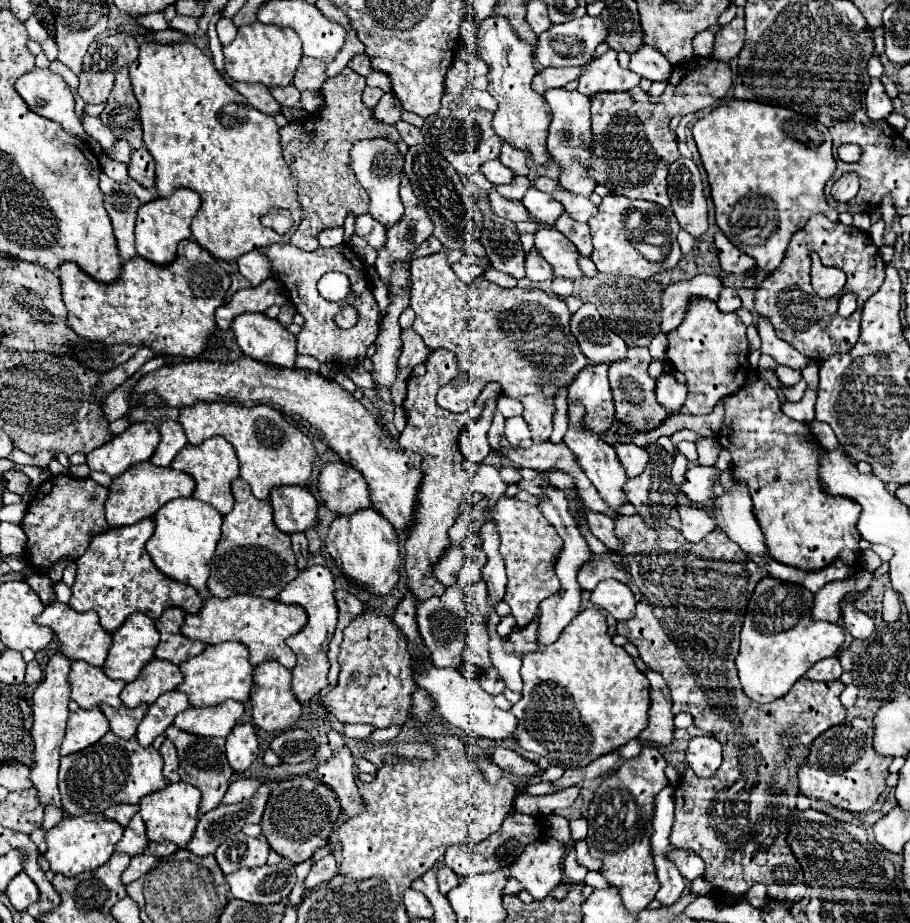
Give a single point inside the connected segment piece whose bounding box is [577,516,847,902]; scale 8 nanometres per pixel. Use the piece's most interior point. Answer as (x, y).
(691, 598)

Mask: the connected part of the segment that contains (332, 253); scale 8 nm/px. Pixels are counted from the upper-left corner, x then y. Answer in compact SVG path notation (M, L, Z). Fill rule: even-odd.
M271 244L267 248L261 248L261 252L267 254L271 260L271 272L277 280L289 288L289 300L295 304L297 312L303 316L303 326L301 332L295 336L297 338L297 352L307 354L317 358L319 362L333 362L339 366L345 366L351 360L363 358L367 348L375 342L377 332L379 332L379 306L371 294L371 288L367 284L365 276L365 264L353 254L345 244L339 244L335 248L317 248L315 252L303 252L291 244ZM327 272L343 272L349 276L351 282L351 294L347 296L347 302L353 304L359 310L359 322L355 328L341 330L335 326L333 316L337 314L337 304L327 302L321 298L317 292L317 280L327 274Z

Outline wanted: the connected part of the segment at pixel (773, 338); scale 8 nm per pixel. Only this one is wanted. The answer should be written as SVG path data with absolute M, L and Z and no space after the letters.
M759 318L759 324L757 324L757 332L761 336L761 354L769 354L771 358L777 360L777 364L781 366L789 366L789 368L795 368L795 370L803 370L805 366L809 366L811 362L815 362L817 366L821 366L821 360L811 360L803 354L799 354L795 348L791 348L787 342L779 340L775 330L771 328L771 322L767 318Z

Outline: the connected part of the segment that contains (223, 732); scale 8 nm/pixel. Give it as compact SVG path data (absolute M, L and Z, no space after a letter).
M225 700L219 706L207 706L207 708L187 708L185 712L175 716L175 726L179 730L185 730L197 736L227 736L233 730L233 726L239 724L243 710L245 710L243 704L237 700Z

